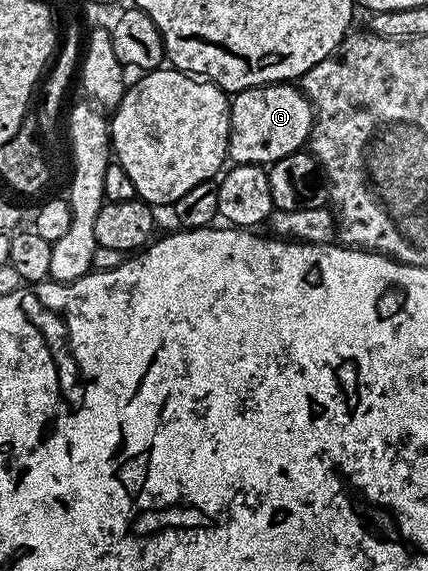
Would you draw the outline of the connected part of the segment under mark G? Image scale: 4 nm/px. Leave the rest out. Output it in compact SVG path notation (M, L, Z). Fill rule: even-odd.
M274 83L256 85L253 89L245 89L241 93L232 94L229 103L229 152L228 160L233 165L275 164L279 159L298 152L308 142L309 133L313 130L313 104L305 94L293 83Z

